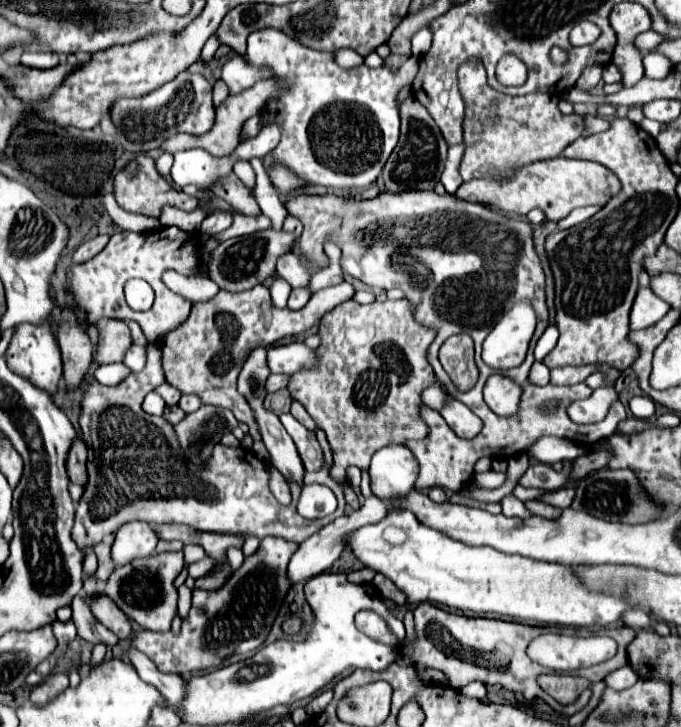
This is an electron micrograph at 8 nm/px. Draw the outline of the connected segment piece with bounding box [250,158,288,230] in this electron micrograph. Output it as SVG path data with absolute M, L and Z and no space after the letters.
M252 158L250 164L252 164L254 172L256 172L256 186L254 186L254 190L252 190L252 192L254 192L254 198L256 198L262 214L272 220L272 228L280 230L284 218L288 216L288 210L286 210L286 206L280 202L276 190L272 188L272 184L270 184L270 180L268 180L268 174L266 174L266 170L264 170L262 160L260 160L260 158Z

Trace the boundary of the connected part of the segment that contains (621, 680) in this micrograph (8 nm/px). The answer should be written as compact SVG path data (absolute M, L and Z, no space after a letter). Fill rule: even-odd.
M616 670L616 672L610 672L606 676L606 684L614 690L630 688L636 684L636 680L638 680L638 674L634 670Z

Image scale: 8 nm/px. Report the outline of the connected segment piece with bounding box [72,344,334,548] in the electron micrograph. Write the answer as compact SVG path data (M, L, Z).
M148 344L146 348L146 366L138 374L130 374L118 386L102 386L100 382L90 382L84 398L80 402L80 436L88 448L88 482L84 486L84 494L76 508L76 522L72 528L72 538L78 548L94 546L106 534L114 534L122 524L140 520L148 524L186 524L194 526L202 532L220 532L220 534L234 534L234 536L278 536L292 542L302 542L334 518L316 518L304 520L296 512L296 498L298 486L290 482L292 502L282 506L274 494L270 492L270 472L268 466L248 448L226 448L216 444L208 466L194 466L188 468L184 456L180 454L180 444L174 432L174 426L164 416L150 416L142 410L144 396L158 388L164 382L160 350L156 344Z

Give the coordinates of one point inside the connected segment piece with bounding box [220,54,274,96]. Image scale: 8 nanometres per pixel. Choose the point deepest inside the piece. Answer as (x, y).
(239, 75)

